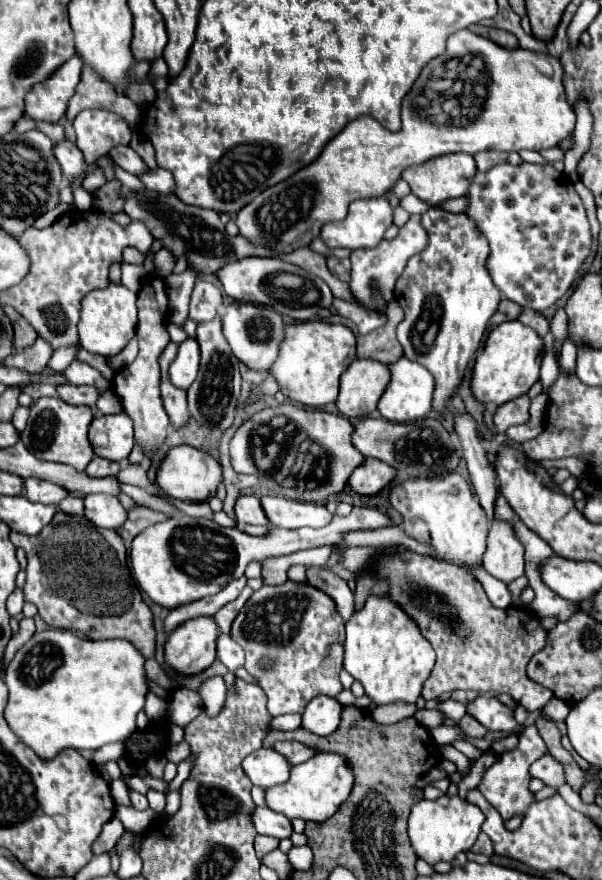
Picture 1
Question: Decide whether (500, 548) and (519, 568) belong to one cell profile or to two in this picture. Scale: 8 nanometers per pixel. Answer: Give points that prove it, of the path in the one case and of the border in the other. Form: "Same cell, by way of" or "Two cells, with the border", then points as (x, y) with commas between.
Same cell, by way of (504, 572)

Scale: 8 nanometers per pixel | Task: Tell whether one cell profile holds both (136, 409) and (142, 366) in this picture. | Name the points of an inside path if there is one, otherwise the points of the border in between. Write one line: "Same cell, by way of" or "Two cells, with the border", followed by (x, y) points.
Same cell, by way of (140, 388)

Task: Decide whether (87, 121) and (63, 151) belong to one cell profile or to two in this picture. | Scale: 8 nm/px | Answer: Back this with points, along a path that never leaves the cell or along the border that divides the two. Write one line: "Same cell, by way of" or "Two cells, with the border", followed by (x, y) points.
Two cells, with the border (75, 142), (76, 146), (79, 148), (80, 154), (83, 154), (84, 164), (90, 167)

